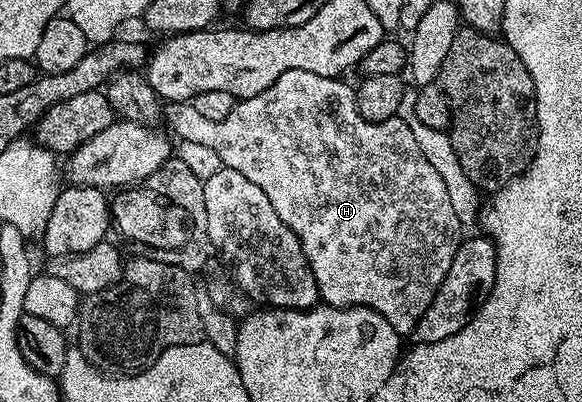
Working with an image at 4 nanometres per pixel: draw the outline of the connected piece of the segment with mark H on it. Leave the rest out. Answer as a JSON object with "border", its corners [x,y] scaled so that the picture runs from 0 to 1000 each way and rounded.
{"border":[[[486,177],[486,187],[479,187],[479,197],[466,206],[466,216],[445,226],[445,236],[409,249],[397,286],[390,286],[390,296],[381,301],[342,286],[342,276],[335,276],[332,259],[323,251],[285,259],[280,291],[282,299],[290,299],[299,343],[364,366],[376,383],[385,418],[411,425],[411,435],[431,445],[438,465],[452,473],[466,515],[473,515],[473,535],[479,535],[479,545],[486,545],[486,555],[493,555],[493,565],[507,575],[527,634],[527,654],[541,684],[545,726],[557,756],[574,759],[577,769],[601,769],[612,759],[643,769],[651,774],[651,784],[658,784],[658,794],[665,794],[665,803],[672,803],[672,813],[679,813],[682,828],[708,831],[713,803],[727,794],[727,774],[741,764],[741,744],[747,744],[761,694],[768,694],[768,674],[775,674],[775,644],[782,644],[782,624],[796,597],[796,565],[789,555],[789,535],[782,535],[775,517],[775,493],[768,485],[768,465],[761,458],[754,425],[747,425],[747,415],[741,415],[739,400],[727,388],[727,376],[720,376],[720,356],[713,356],[713,336],[706,336],[706,316],[699,303],[691,301],[687,289],[663,301],[627,301],[613,274],[608,214],[600,214],[593,197],[541,187],[541,177]]]}

